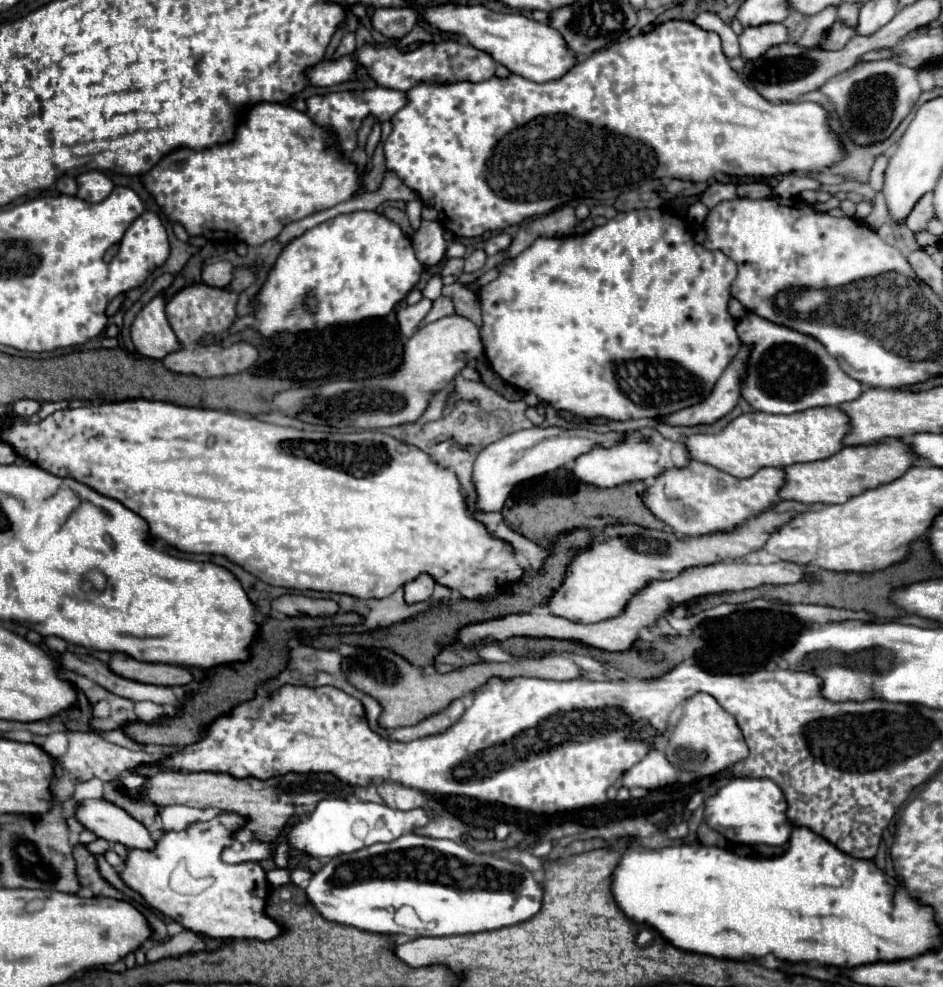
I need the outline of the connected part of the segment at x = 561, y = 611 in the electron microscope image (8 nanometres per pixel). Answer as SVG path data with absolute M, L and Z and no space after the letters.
M784 501L760 517L750 519L734 533L714 533L696 539L674 539L638 525L606 527L604 531L594 533L592 545L570 561L564 583L550 597L548 607L556 615L576 623L600 623L604 619L614 619L620 615L620 611L624 611L628 599L632 599L632 595L636 595L644 583L652 583L652 579L674 579L688 567L706 567L708 563L742 559L752 551L760 551L764 549L764 543L772 531L778 531L784 527L784 523L796 519L796 515L802 515L808 509L812 507L796 501Z

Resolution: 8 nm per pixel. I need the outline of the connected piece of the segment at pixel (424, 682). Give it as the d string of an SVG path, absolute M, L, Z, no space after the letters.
M362 649L354 657L346 657L346 679L360 691L378 699L384 707L380 715L380 725L386 729L396 729L404 725L416 725L420 719L434 715L436 711L444 711L452 699L462 699L468 693L478 691L488 683L490 677L514 679L514 677L536 677L536 679L552 679L552 681L568 681L582 679L584 673L566 655L548 655L542 659L524 659L520 663L480 663L470 665L452 673L428 673L410 665L404 657L388 651L388 649Z

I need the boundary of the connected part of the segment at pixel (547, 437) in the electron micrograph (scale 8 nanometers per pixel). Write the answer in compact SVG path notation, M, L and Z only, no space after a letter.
M532 427L506 435L504 439L488 445L474 463L474 485L478 493L478 505L484 511L500 511L510 491L520 483L544 473L556 471L574 463L576 457L592 451L592 447L612 447L622 433L596 433L588 429L564 429L564 427Z

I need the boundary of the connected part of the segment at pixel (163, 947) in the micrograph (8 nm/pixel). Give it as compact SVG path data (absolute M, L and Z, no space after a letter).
M182 931L174 937L170 937L166 943L160 943L152 949L146 951L146 961L148 963L156 963L160 959L166 959L166 957L182 957L186 953L198 953L198 951L204 951L204 941L192 933L192 931Z

